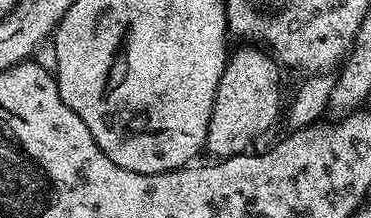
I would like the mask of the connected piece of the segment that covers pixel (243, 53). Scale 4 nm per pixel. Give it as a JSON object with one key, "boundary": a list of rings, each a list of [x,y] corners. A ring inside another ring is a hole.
{"boundary":[[[255,45],[234,48],[233,54],[228,58],[225,69],[221,73],[221,81],[217,85],[217,93],[211,110],[211,120],[207,126],[206,154],[211,154],[216,160],[228,159],[230,155],[241,155],[248,150],[247,147],[254,139],[259,139],[275,122],[280,122],[281,105],[279,109],[279,74],[281,68],[266,50]]]}

